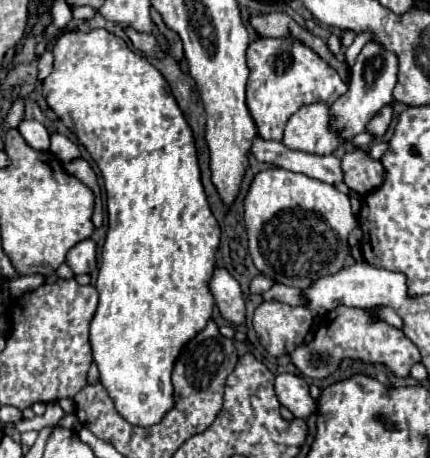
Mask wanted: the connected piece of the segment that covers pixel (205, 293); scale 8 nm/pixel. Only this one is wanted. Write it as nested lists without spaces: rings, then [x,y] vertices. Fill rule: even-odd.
[[[91,30],[91,32],[63,32],[55,46],[53,46],[53,54],[55,54],[55,68],[51,72],[51,76],[45,80],[43,84],[43,96],[49,104],[49,108],[59,116],[59,120],[77,136],[77,140],[89,150],[91,158],[99,164],[103,180],[105,180],[105,190],[107,190],[107,212],[109,212],[109,230],[107,230],[107,238],[103,244],[103,252],[101,252],[101,268],[99,268],[99,278],[97,278],[97,292],[99,292],[99,306],[97,312],[91,320],[91,332],[89,332],[89,340],[91,340],[91,352],[93,352],[93,362],[99,368],[99,382],[103,384],[103,388],[107,390],[109,398],[113,400],[117,412],[133,426],[155,426],[163,420],[163,416],[175,406],[173,400],[173,384],[171,384],[171,372],[175,366],[175,360],[179,358],[183,346],[197,336],[209,322],[211,312],[213,312],[213,296],[209,292],[209,278],[215,266],[215,252],[219,248],[219,222],[215,220],[215,216],[211,214],[211,208],[207,204],[207,196],[203,192],[203,184],[201,184],[201,174],[199,174],[199,164],[197,164],[197,154],[195,154],[195,144],[193,144],[193,132],[189,128],[189,124],[185,122],[169,84],[165,82],[165,78],[161,76],[159,70],[155,70],[155,66],[151,66],[143,56],[137,56],[127,44],[125,40],[121,40],[119,36],[115,36],[109,30]]]

